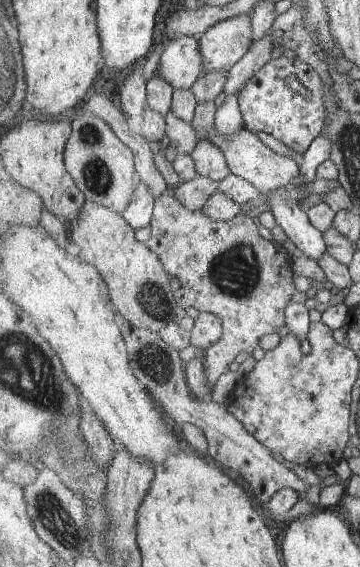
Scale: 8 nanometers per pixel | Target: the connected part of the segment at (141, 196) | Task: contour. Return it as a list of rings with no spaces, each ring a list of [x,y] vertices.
[[[137,178],[135,191],[133,193],[132,201],[127,205],[123,217],[125,221],[133,227],[139,229],[147,227],[153,220],[153,211],[155,210],[155,203],[157,199],[151,189]]]

